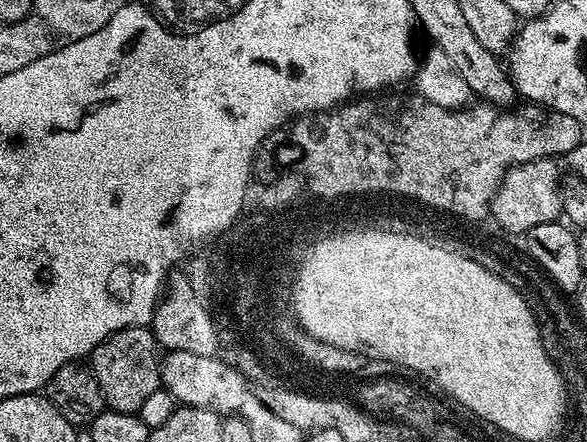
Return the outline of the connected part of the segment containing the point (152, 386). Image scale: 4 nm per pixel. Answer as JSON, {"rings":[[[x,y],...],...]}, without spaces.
{"rings":[[[136,326],[112,332],[89,357],[89,367],[101,386],[104,405],[113,412],[138,413],[149,394],[160,391],[161,362],[156,356],[157,341],[150,327]]]}

